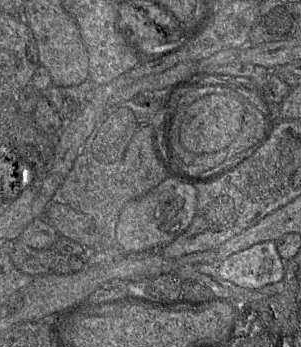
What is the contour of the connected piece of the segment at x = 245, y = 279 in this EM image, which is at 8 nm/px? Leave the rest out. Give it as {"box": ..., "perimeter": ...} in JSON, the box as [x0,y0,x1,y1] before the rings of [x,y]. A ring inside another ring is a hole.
{"box":[216,240,285,290],"perimeter":[[[273,240],[257,243],[216,265],[221,278],[244,289],[260,290],[266,285],[282,281],[285,275],[285,261],[280,257],[276,241]]]}

